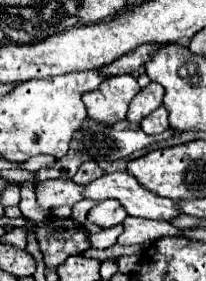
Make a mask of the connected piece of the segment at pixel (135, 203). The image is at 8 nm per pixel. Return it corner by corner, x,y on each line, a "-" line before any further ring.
114,172
114,174
104,174
102,178
82,186
84,190
84,200
118,200
124,210
130,216
140,216
140,218
150,218
150,220
170,220
178,216
180,212
176,210
176,204
168,198
156,198
156,194
148,194
136,178
128,172

